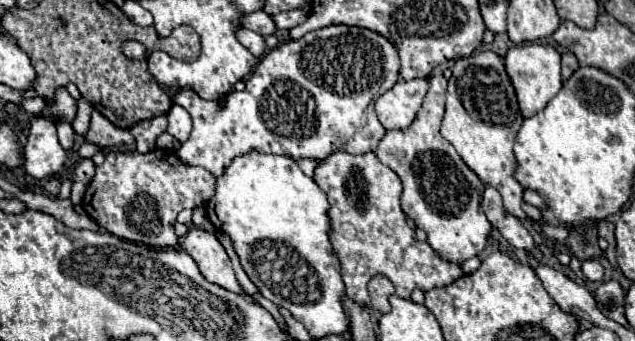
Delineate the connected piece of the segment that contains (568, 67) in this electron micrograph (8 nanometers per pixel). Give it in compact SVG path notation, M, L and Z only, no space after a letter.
M563 52L563 54L561 54L561 78L563 78L563 82L569 80L569 76L571 76L577 68L579 68L577 58L575 58L571 52Z

